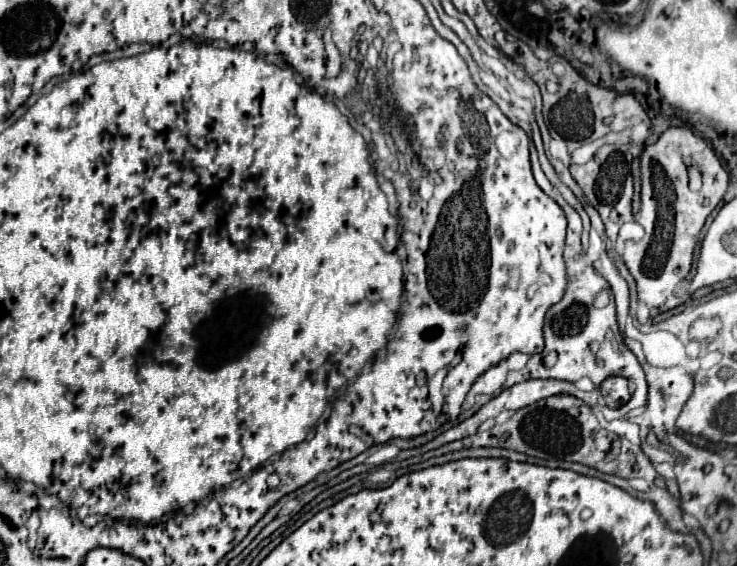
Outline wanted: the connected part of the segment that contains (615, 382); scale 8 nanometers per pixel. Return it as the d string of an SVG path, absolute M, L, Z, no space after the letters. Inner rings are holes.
M608 377L608 379L604 379L604 383L600 385L600 393L602 393L606 405L612 407L612 409L626 405L626 401L630 401L630 397L632 397L628 381L624 377Z

